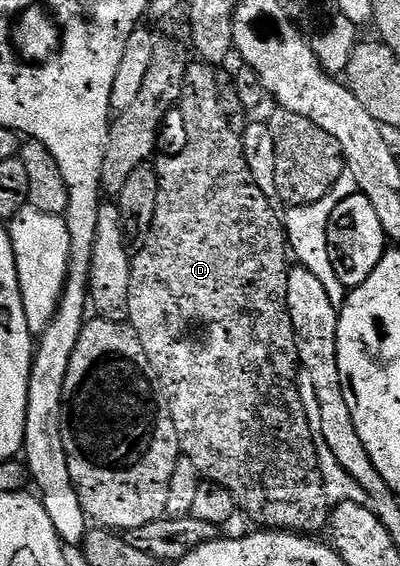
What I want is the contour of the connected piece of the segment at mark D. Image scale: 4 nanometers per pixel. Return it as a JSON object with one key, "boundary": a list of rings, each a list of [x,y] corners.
{"boundary":[[[199,61],[189,62],[186,69],[186,81],[182,89],[182,97],[178,104],[178,115],[184,118],[184,148],[177,153],[173,159],[168,159],[164,164],[159,164],[158,170],[160,173],[160,188],[158,189],[158,201],[156,202],[156,212],[154,213],[154,225],[150,229],[147,239],[143,240],[140,252],[135,252],[132,260],[132,272],[130,273],[130,313],[128,314],[128,323],[138,333],[138,341],[142,341],[142,349],[146,349],[146,357],[150,361],[152,370],[158,380],[159,386],[162,388],[165,403],[170,409],[170,417],[174,421],[174,429],[178,429],[178,441],[180,442],[180,450],[183,458],[194,461],[194,469],[198,469],[198,473],[209,483],[217,483],[226,489],[230,489],[230,493],[234,497],[237,508],[241,512],[244,511],[250,518],[264,529],[271,529],[274,531],[290,531],[293,533],[303,533],[309,537],[315,536],[316,531],[320,531],[329,526],[330,523],[330,504],[326,493],[324,492],[324,478],[320,472],[320,462],[318,461],[318,453],[316,452],[316,442],[312,436],[314,430],[313,420],[306,413],[306,409],[302,405],[302,397],[300,396],[300,388],[302,386],[302,368],[300,365],[300,358],[298,357],[298,345],[296,344],[296,334],[294,333],[294,325],[290,321],[290,309],[286,301],[286,285],[288,284],[288,273],[290,270],[290,248],[288,246],[288,237],[284,229],[281,216],[276,216],[276,211],[272,208],[273,200],[266,193],[262,193],[262,189],[258,189],[258,185],[254,185],[254,177],[250,173],[250,165],[246,165],[246,153],[244,152],[244,141],[241,136],[234,133],[234,129],[230,129],[230,125],[226,125],[226,117],[222,117],[222,108],[218,106],[218,89],[221,85],[221,80],[216,79],[217,68],[207,63]]]}

